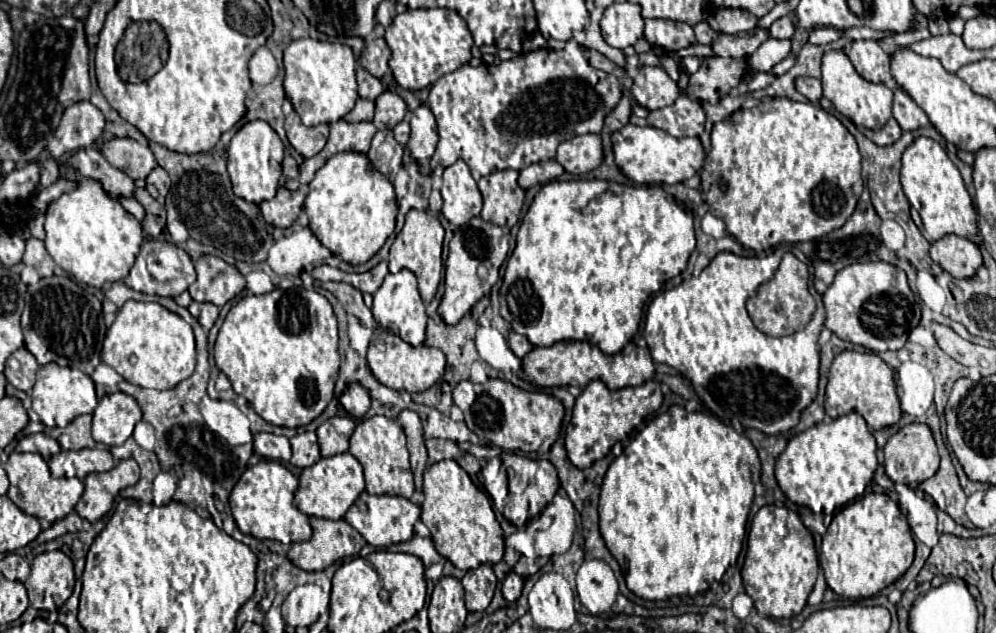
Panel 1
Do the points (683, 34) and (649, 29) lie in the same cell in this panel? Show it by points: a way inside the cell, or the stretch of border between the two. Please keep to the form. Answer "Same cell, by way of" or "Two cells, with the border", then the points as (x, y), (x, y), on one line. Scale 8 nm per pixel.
Same cell, by way of (666, 39), (658, 25)

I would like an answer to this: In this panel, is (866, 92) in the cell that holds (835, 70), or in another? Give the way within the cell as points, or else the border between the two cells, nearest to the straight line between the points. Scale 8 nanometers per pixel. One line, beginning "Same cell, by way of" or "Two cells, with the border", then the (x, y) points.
Same cell, by way of (849, 85)

